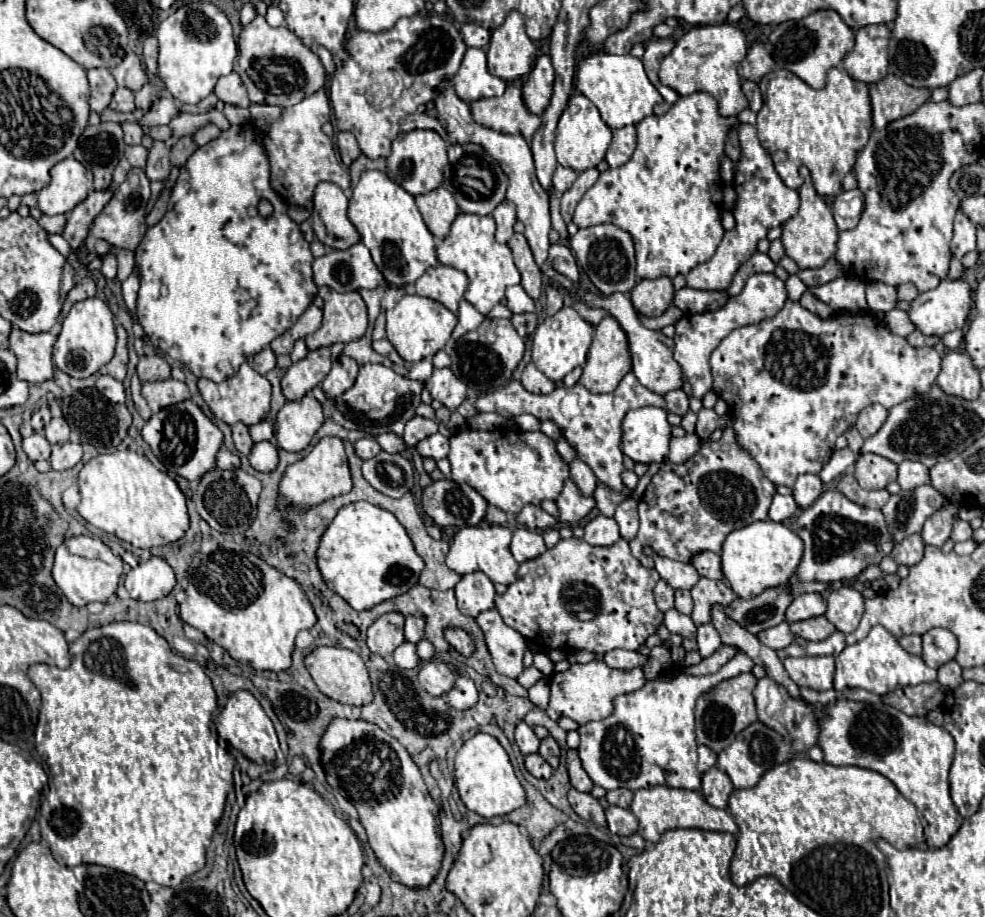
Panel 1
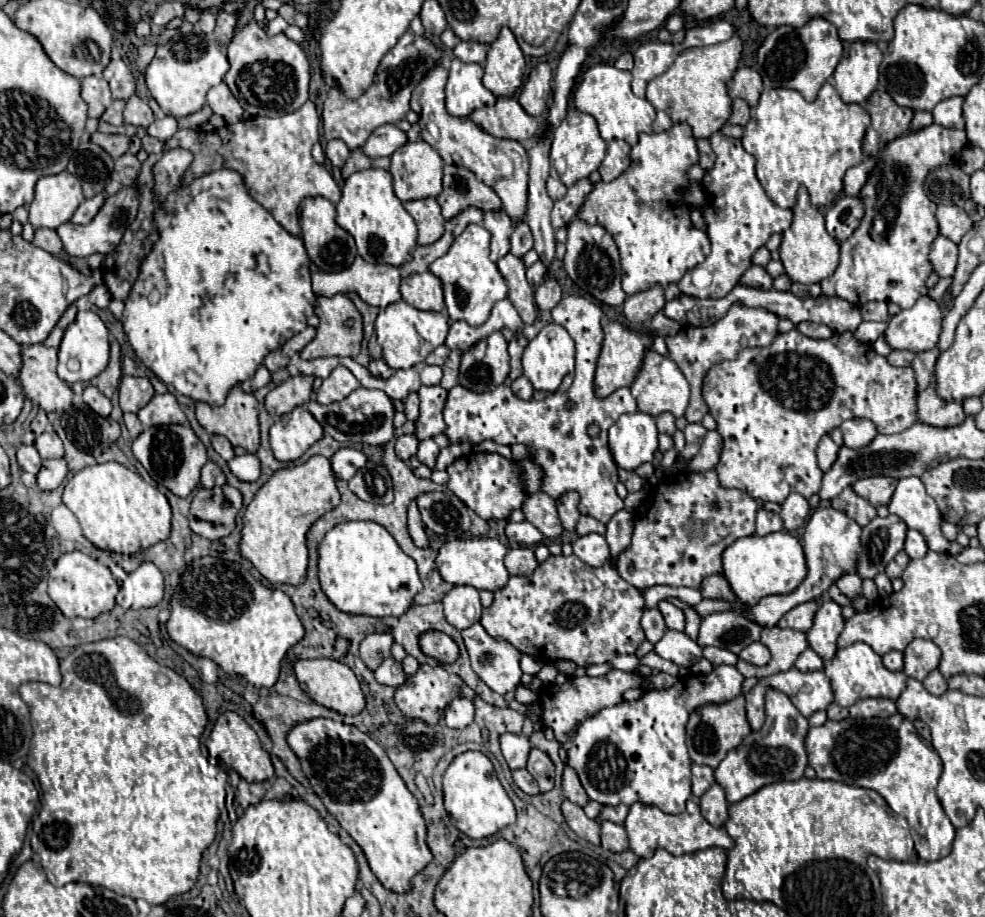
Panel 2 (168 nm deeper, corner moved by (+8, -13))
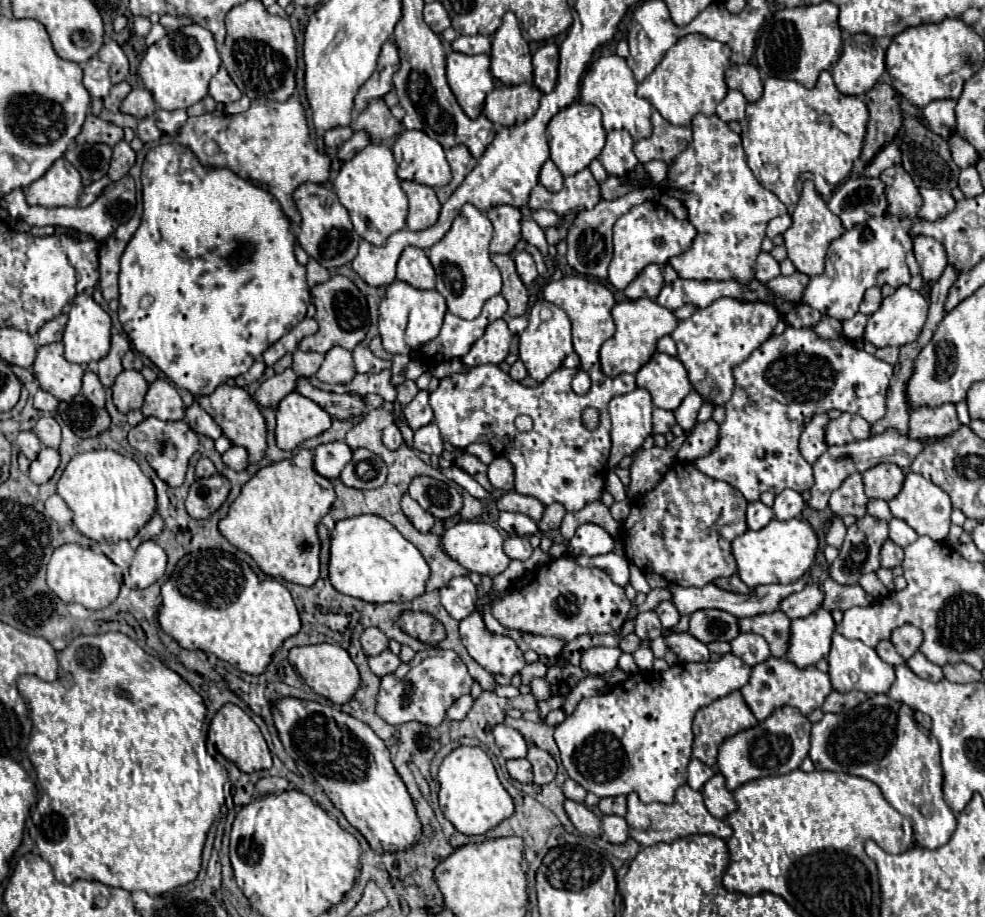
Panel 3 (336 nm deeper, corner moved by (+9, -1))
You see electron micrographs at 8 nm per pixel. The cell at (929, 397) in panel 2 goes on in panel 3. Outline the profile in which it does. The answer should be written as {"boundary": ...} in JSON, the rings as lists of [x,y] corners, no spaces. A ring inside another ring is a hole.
{"boundary":[[[943,404],[939,408],[921,406],[913,410],[909,420],[909,438],[927,440],[927,438],[945,438],[959,428],[957,412],[953,404]]]}

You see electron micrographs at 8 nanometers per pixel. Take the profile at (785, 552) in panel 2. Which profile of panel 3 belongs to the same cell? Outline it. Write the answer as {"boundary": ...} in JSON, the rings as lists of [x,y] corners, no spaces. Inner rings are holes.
{"boundary":[[[793,518],[787,522],[771,520],[761,530],[747,530],[733,542],[733,556],[739,566],[741,580],[755,588],[761,584],[791,584],[799,580],[815,562],[819,538],[809,522]]]}

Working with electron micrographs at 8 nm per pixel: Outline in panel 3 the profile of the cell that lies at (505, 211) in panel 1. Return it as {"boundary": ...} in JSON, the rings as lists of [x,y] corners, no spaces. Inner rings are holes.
{"boundary":[[[495,206],[489,214],[489,220],[495,228],[489,250],[493,254],[511,254],[515,244],[521,240],[521,212],[513,206]]]}

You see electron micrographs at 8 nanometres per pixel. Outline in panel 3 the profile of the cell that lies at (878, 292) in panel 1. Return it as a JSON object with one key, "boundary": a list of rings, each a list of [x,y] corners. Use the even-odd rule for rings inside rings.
{"boundary":[[[869,288],[867,292],[865,292],[865,298],[863,298],[863,302],[859,304],[859,312],[863,312],[863,314],[873,314],[873,312],[877,312],[879,310],[879,306],[881,306],[881,300],[883,300],[883,296],[881,296],[881,290],[879,288]]]}

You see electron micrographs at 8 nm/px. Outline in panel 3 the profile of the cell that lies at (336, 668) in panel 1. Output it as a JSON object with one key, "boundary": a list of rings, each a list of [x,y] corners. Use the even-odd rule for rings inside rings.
{"boundary":[[[313,644],[313,646],[299,646],[289,650],[289,662],[295,666],[299,676],[305,680],[305,684],[319,696],[335,702],[345,704],[353,698],[353,694],[359,688],[359,670],[349,658],[349,654],[341,646],[333,644]]]}

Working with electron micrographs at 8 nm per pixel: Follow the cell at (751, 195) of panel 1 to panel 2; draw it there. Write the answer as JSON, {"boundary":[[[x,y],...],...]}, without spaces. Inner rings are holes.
{"boundary":[[[720,132],[712,134],[710,142],[712,150],[716,152],[716,164],[706,172],[702,186],[704,194],[708,196],[704,220],[708,224],[706,234],[712,242],[712,252],[700,264],[700,268],[693,270],[694,282],[692,272],[686,272],[678,282],[680,292],[694,298],[726,296],[738,284],[740,276],[752,266],[754,252],[768,242],[770,234],[784,232],[792,224],[792,210],[780,208],[766,196],[762,184],[756,178],[756,160],[744,150],[742,142],[738,138],[722,136]]]}

